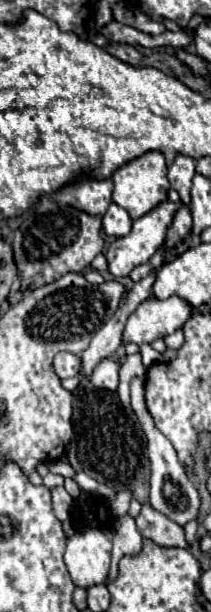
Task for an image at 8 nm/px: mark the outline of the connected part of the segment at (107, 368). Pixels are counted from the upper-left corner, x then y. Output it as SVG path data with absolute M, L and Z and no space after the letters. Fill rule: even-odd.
M104 359L92 373L92 385L98 389L116 391L118 387L118 369L120 365L112 359Z

